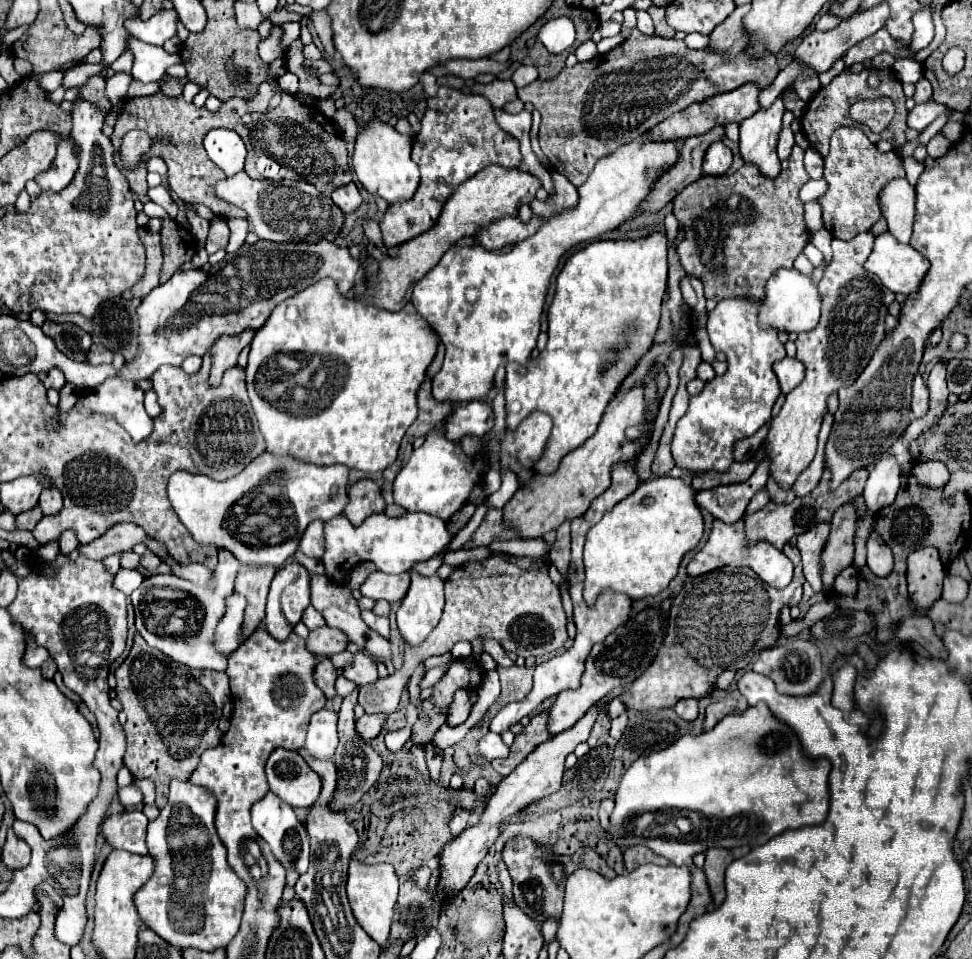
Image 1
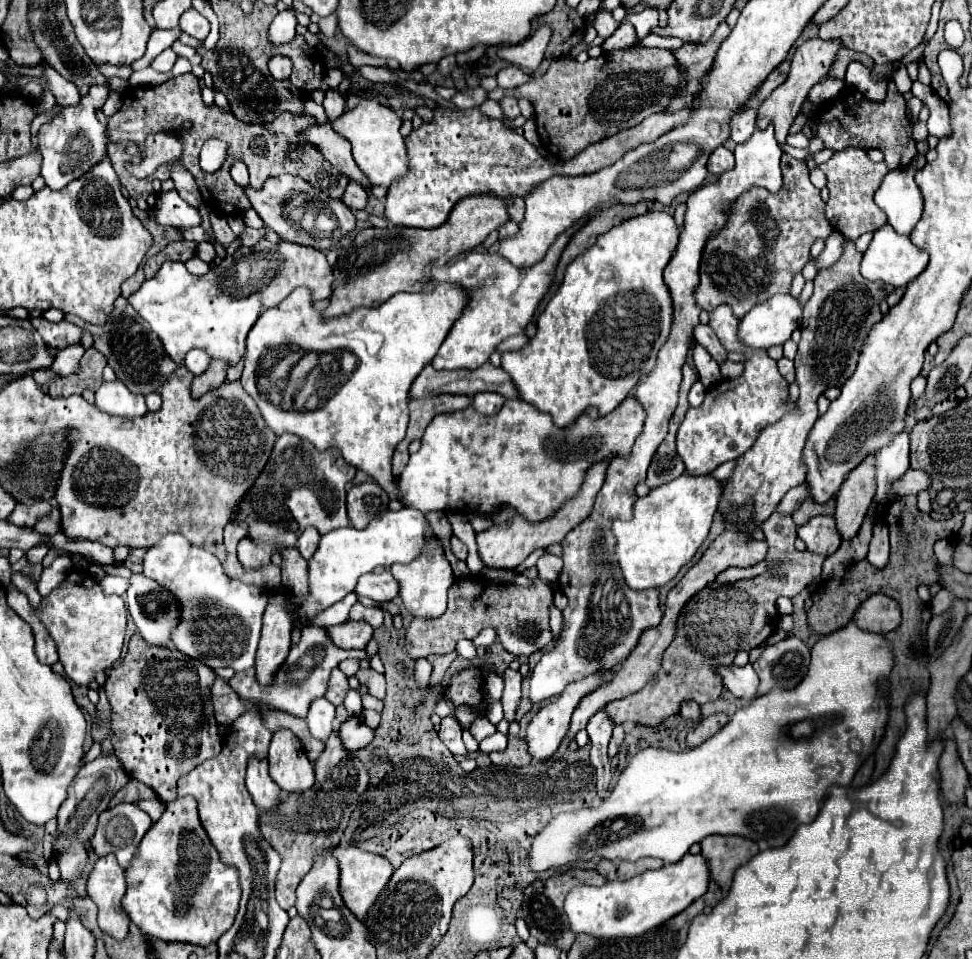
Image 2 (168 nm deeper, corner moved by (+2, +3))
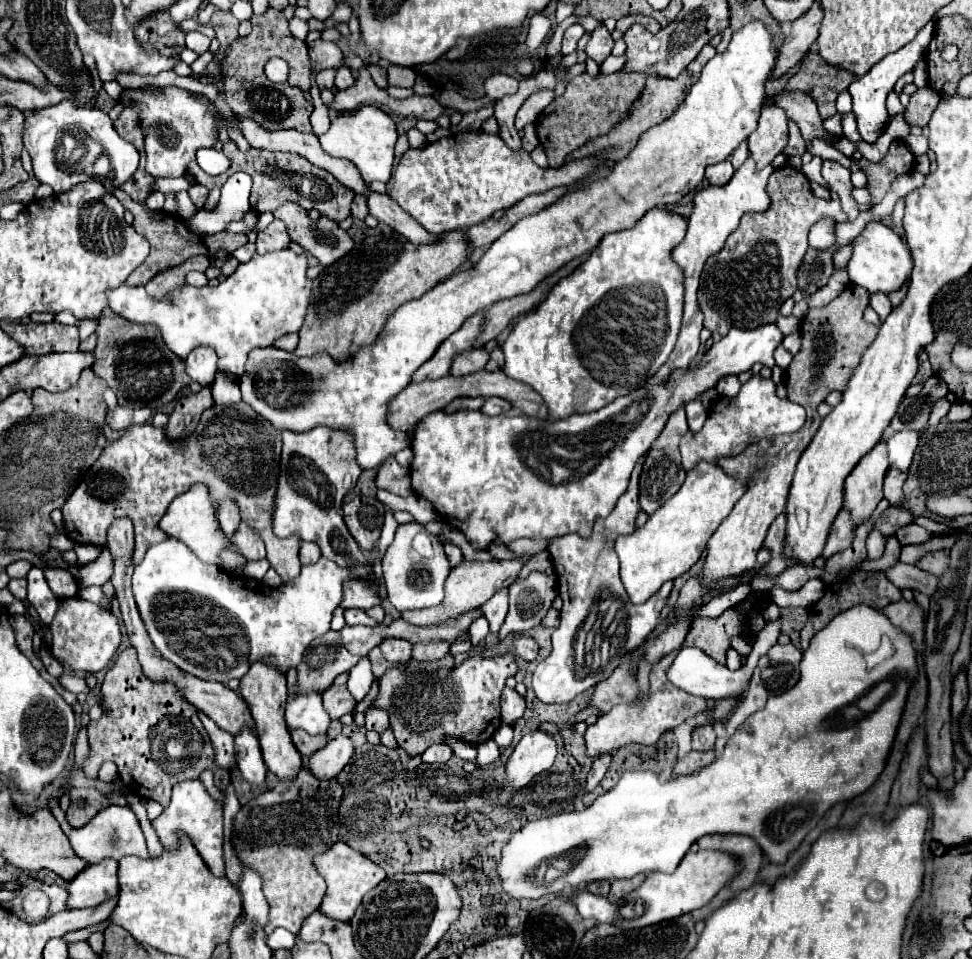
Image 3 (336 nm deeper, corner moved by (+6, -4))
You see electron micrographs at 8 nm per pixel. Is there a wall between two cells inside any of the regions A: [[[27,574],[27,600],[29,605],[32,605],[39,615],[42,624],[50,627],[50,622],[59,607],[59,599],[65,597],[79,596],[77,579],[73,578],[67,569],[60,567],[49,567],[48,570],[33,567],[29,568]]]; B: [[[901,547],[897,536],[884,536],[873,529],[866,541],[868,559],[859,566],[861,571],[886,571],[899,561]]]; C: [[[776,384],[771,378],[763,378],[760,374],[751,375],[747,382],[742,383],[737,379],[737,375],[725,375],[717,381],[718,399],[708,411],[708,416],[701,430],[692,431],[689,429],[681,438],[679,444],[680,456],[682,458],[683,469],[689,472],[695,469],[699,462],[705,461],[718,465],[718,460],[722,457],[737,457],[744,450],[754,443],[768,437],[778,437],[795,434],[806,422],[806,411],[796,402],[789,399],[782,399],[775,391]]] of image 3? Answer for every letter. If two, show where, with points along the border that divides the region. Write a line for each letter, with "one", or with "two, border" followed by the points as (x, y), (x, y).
A: two, border (44, 570), (43, 573), (48, 587), (58, 599)
B: two, border (887, 537), (882, 556), (873, 560), (868, 559)
C: two, border (742, 383), (735, 395), (718, 395)

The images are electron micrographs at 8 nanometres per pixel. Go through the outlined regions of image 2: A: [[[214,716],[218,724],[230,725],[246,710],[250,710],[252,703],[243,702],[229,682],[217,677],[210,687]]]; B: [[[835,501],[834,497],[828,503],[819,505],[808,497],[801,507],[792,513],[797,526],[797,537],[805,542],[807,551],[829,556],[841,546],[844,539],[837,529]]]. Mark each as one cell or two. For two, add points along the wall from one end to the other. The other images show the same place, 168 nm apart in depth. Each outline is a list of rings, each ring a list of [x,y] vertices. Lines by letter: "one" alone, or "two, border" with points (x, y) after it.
A: one
B: two, border (833, 514), (816, 514), (803, 524), (797, 526)

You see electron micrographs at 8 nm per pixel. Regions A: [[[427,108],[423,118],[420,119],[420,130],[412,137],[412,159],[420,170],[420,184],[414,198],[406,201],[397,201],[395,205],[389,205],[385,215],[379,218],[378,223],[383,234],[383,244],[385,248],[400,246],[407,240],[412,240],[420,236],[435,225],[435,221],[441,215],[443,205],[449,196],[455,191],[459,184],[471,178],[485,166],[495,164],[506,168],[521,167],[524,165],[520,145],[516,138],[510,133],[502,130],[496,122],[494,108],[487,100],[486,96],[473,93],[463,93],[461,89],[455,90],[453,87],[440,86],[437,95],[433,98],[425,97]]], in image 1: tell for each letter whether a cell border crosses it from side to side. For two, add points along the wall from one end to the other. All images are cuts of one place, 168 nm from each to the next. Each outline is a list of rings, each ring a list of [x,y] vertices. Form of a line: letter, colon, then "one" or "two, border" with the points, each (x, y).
A: one

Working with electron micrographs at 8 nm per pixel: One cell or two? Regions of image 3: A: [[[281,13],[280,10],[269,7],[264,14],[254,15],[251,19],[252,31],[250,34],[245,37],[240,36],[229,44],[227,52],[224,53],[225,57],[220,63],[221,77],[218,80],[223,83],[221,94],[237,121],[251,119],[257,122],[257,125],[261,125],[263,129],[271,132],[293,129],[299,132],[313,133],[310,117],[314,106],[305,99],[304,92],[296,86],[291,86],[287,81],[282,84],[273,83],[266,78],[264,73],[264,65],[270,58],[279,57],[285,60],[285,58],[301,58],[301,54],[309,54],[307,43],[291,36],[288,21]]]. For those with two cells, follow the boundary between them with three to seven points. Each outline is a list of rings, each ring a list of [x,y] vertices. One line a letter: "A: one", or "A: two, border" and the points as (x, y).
A: one

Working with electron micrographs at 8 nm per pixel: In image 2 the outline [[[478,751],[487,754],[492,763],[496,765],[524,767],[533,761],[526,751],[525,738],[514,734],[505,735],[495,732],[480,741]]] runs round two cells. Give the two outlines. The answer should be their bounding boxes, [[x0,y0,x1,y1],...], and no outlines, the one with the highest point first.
[[478,732,508,755],[488,734,533,767]]

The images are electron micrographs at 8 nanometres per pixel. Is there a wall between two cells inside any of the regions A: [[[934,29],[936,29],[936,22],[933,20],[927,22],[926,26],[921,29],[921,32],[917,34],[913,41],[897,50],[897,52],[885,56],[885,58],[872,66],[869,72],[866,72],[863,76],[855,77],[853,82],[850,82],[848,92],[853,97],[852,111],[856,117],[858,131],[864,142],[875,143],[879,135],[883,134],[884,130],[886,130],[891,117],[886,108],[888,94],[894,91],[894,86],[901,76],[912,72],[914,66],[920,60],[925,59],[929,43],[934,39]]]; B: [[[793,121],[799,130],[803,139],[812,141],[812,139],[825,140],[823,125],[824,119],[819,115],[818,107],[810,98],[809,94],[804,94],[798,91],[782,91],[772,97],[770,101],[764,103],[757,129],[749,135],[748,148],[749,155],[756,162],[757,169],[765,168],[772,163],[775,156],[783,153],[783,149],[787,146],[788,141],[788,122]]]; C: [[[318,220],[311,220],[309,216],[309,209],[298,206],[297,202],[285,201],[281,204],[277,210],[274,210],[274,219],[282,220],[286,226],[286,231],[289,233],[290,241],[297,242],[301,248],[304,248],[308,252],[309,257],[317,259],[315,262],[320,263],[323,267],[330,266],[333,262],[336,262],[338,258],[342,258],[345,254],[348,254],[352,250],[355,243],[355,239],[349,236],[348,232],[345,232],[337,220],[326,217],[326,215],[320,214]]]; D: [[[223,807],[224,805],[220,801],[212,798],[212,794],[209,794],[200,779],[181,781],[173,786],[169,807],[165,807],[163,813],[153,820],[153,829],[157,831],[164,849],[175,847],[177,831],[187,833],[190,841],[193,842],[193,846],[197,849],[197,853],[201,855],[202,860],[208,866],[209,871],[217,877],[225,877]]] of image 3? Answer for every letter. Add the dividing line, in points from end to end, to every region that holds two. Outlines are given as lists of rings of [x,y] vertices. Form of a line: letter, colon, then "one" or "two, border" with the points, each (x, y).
A: one
B: two, border (771, 100), (779, 105), (790, 119)
C: one
D: one

